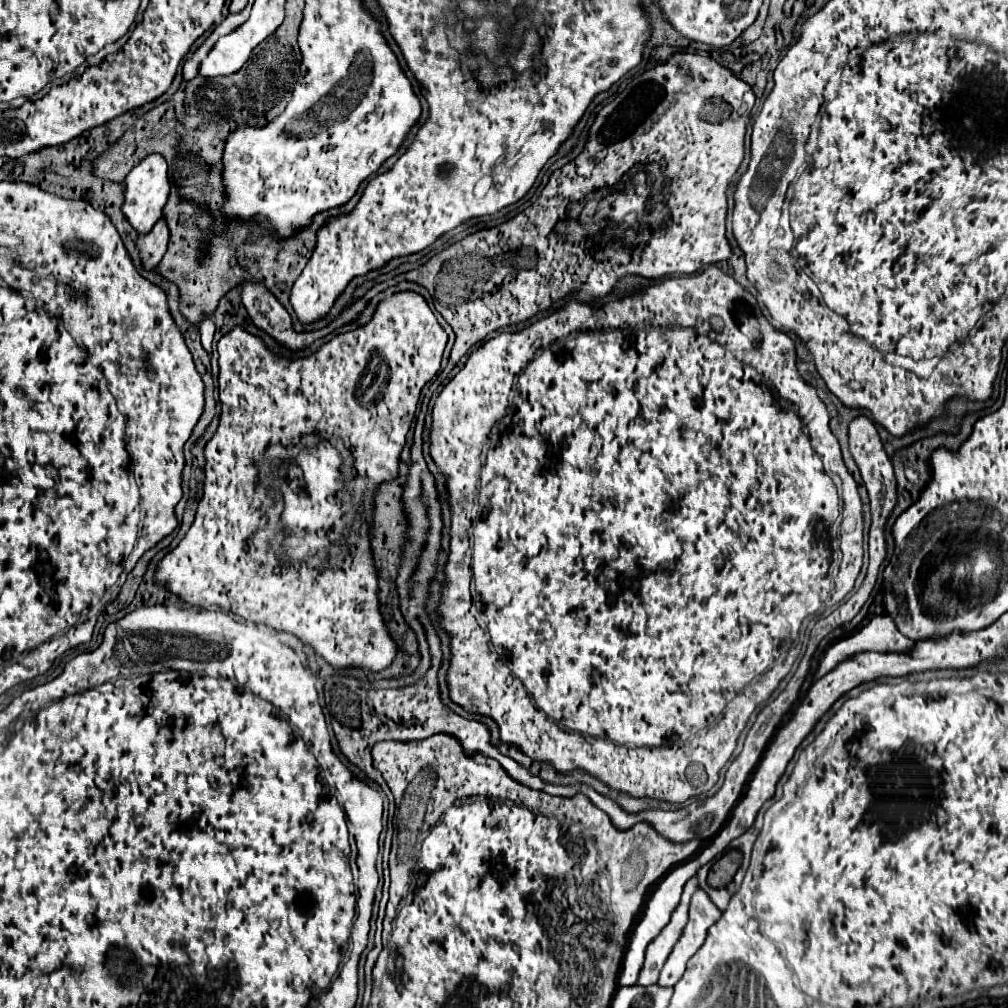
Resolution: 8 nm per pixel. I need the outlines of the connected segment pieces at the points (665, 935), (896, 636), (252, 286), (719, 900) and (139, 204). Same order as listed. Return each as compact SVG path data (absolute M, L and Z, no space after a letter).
M691 877L689 883L685 885L683 889L683 895L681 895L681 901L677 905L677 909L673 911L671 915L671 921L667 923L667 927L661 929L661 933L649 943L647 947L647 953L645 953L645 965L639 973L639 985L651 985L659 979L659 971L663 967L663 963L667 961L667 955L671 953L673 945L677 943L683 927L687 925L687 919L689 919L689 899L691 895L697 891L697 877Z
M889 615L873 617L859 633L835 643L825 651L819 661L819 667L813 675L813 681L827 675L839 663L851 659L857 653L907 653L915 647L915 643L899 633L893 619Z
M253 279L243 283L241 297L253 323L291 349L303 349L329 331L329 327L319 331L295 331L291 315L279 303L279 299L271 295L271 291L265 287L263 281Z
M705 879L705 891L711 893L711 899L715 899L715 905L717 905L721 911L727 909L727 903L729 903L729 899L731 899L731 893L729 893L727 887L723 887L723 889L711 887L711 885L707 883L707 879Z
M153 153L149 157L145 157L125 177L125 203L123 203L123 213L125 213L125 217L129 219L129 223L139 233L149 233L151 227L163 217L163 207L169 201L169 191L171 191L171 183L169 183L169 177L167 177L167 161L159 153Z

